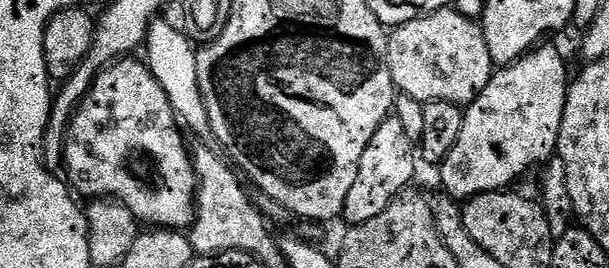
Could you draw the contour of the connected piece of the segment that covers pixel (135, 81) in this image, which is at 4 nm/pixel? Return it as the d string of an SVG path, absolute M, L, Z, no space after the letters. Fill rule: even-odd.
M119 59L109 69L103 70L91 87L89 95L82 100L80 109L75 111L74 118L66 129L62 149L64 172L66 171L64 179L79 196L87 195L90 201L105 200L102 199L105 195L111 195L114 198L111 200L114 201L124 201L130 183L126 183L126 171L122 171L122 159L126 159L126 151L130 151L130 147L146 147L146 151L154 151L154 159L158 159L158 167L162 167L162 175L166 175L166 187L162 187L158 195L146 195L146 199L142 199L140 195L133 198L133 201L139 202L139 212L135 218L139 224L149 225L154 229L186 229L196 218L196 167L192 162L192 155L186 152L186 147L182 144L183 132L180 130L178 117L168 101L168 93L164 93L160 81L156 81L149 66L139 59Z

